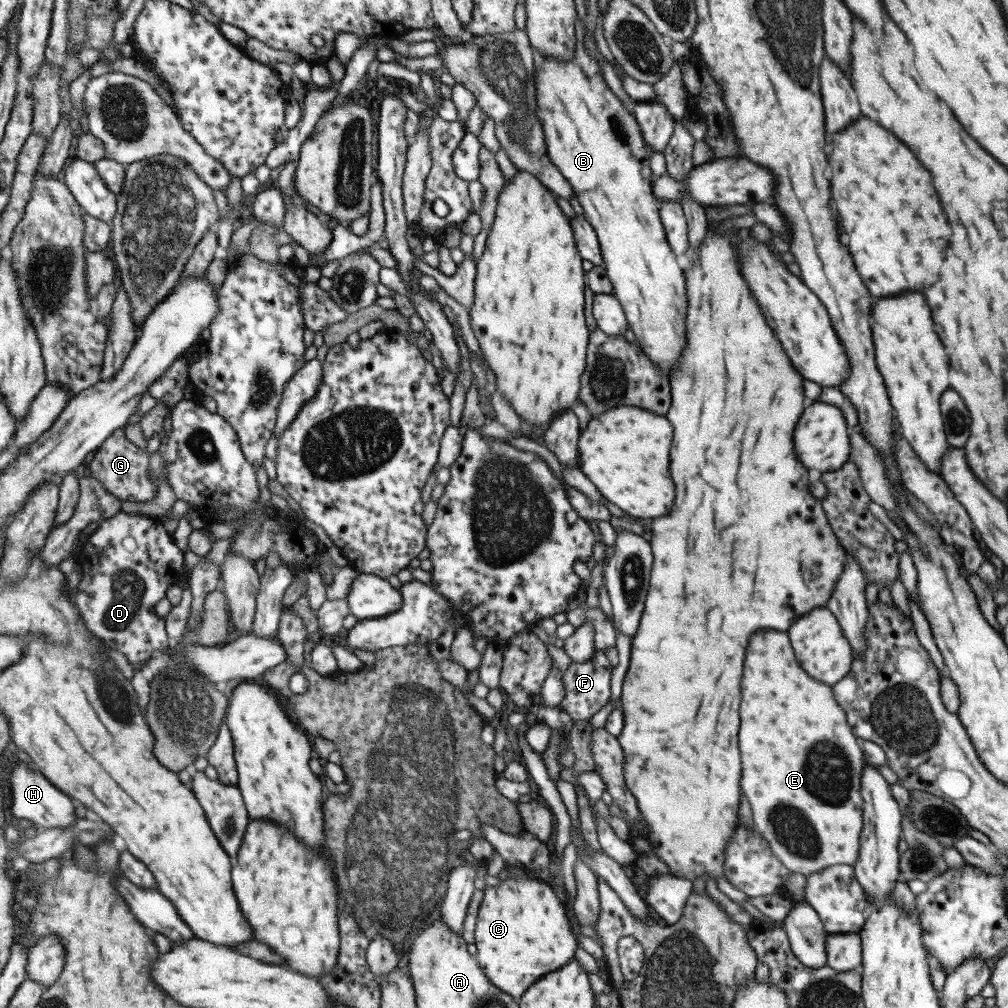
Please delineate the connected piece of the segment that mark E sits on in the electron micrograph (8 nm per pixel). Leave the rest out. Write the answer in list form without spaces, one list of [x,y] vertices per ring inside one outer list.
[[[759,630],[748,636],[745,658],[743,658],[743,678],[741,678],[741,704],[739,704],[739,752],[741,752],[741,790],[747,798],[752,814],[752,826],[768,844],[773,856],[791,873],[807,876],[829,866],[853,866],[859,850],[859,835],[862,829],[860,778],[864,767],[863,752],[857,737],[846,723],[843,709],[833,698],[830,685],[815,682],[809,678],[793,658],[793,650],[787,640],[788,634],[777,630]]]

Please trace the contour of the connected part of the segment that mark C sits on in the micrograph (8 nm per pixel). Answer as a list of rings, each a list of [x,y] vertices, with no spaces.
[[[524,872],[523,878],[509,876],[499,880],[494,888],[483,888],[482,905],[479,906],[477,925],[474,929],[474,944],[477,949],[474,957],[491,983],[505,994],[517,1000],[540,976],[559,970],[572,958],[577,947],[576,936],[565,916],[564,906],[555,897],[549,885],[539,882],[541,877]]]

